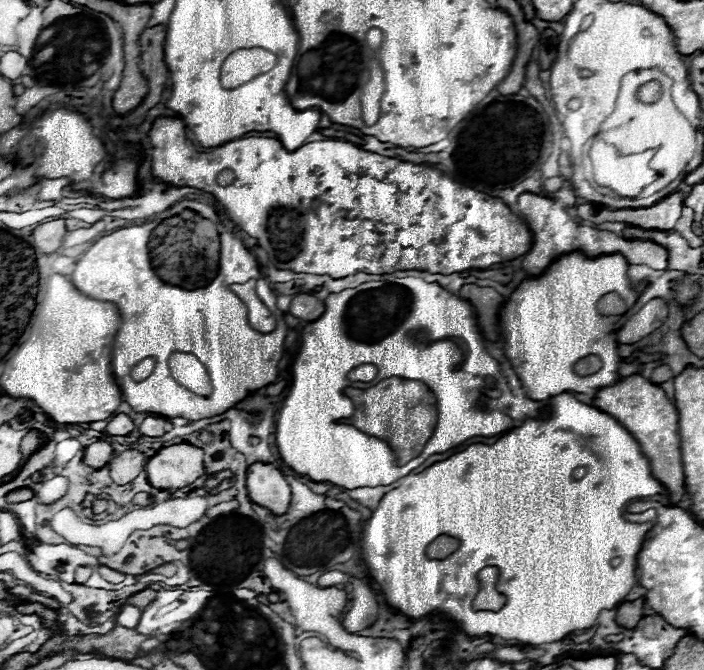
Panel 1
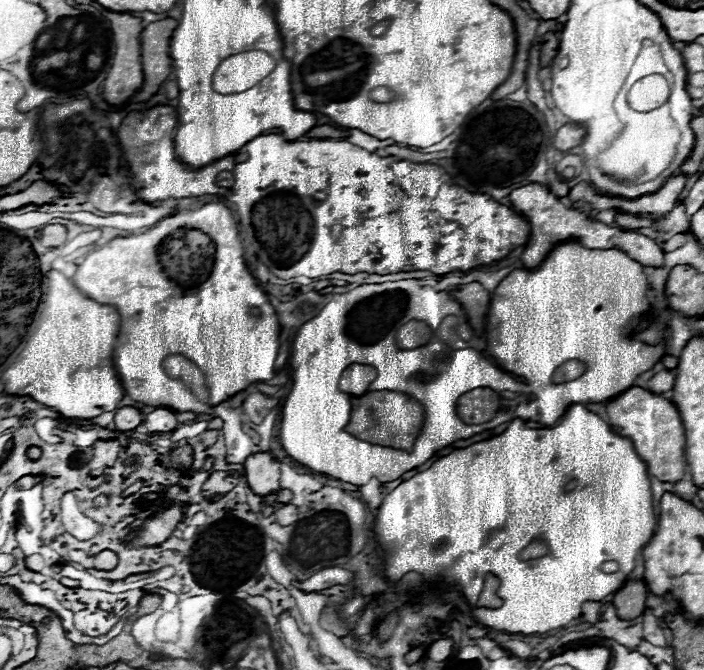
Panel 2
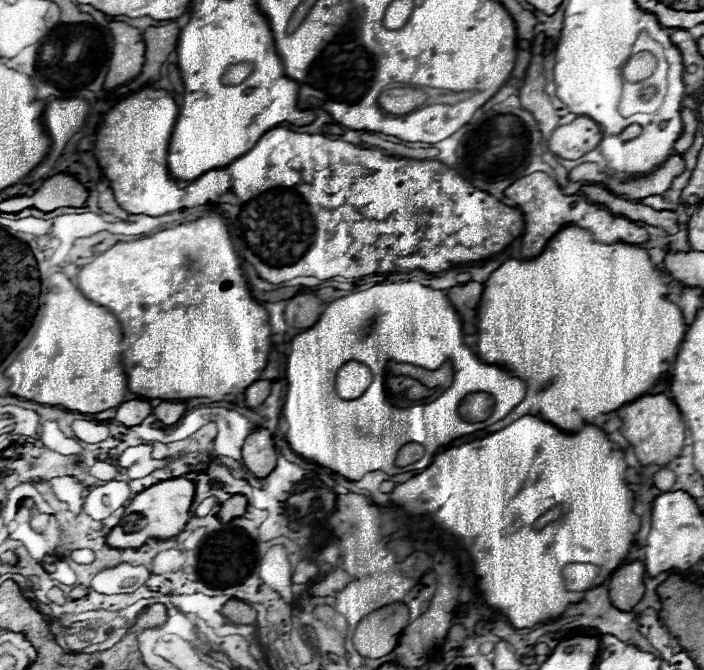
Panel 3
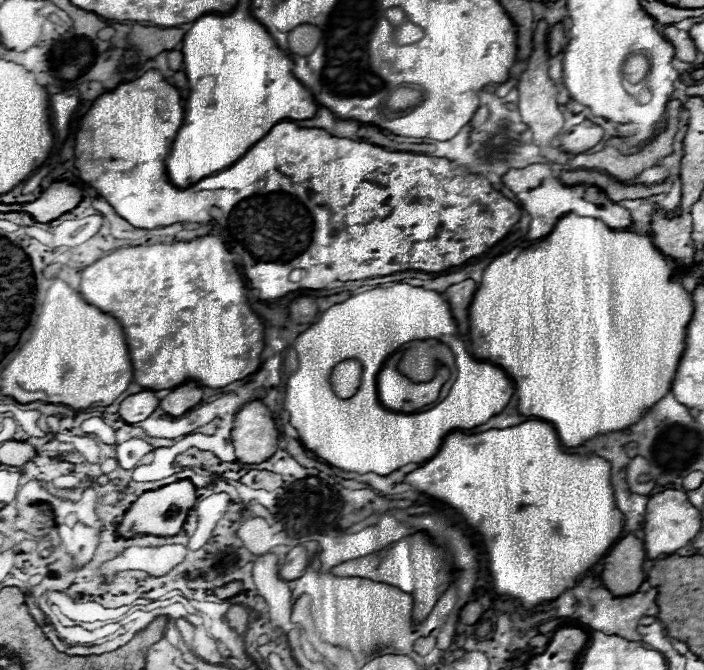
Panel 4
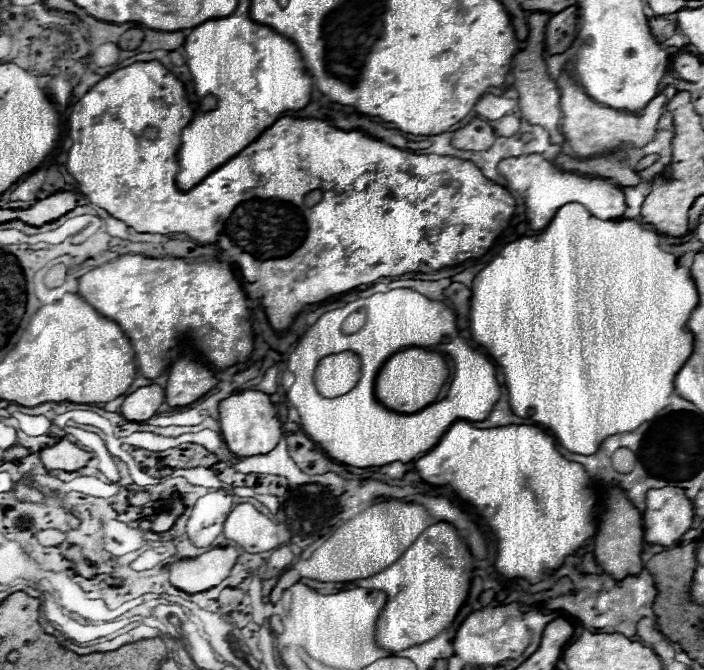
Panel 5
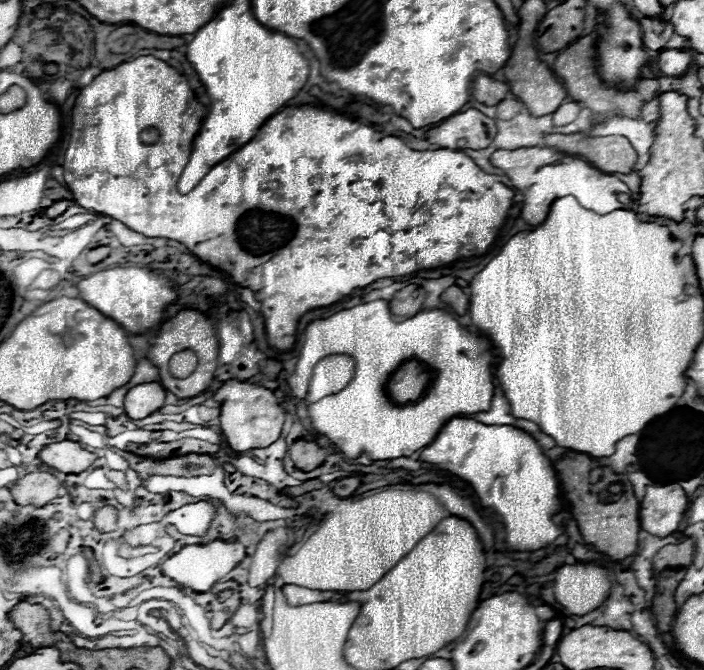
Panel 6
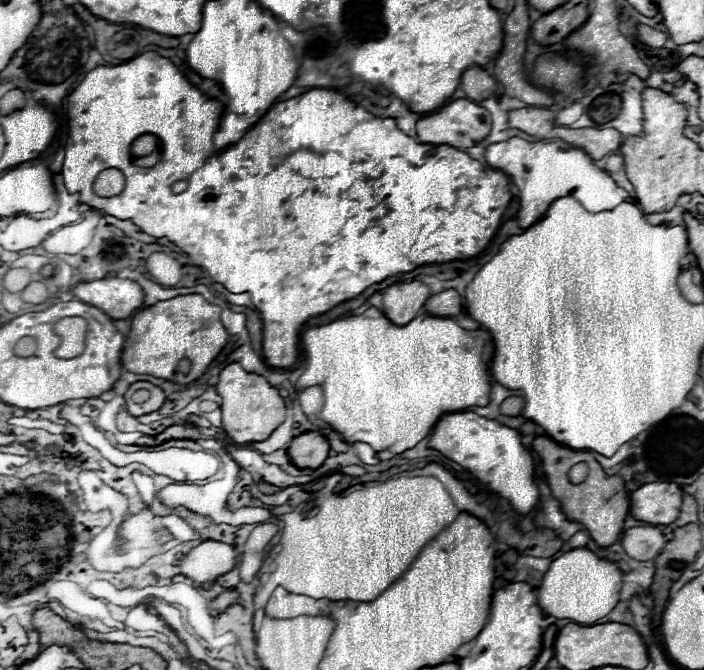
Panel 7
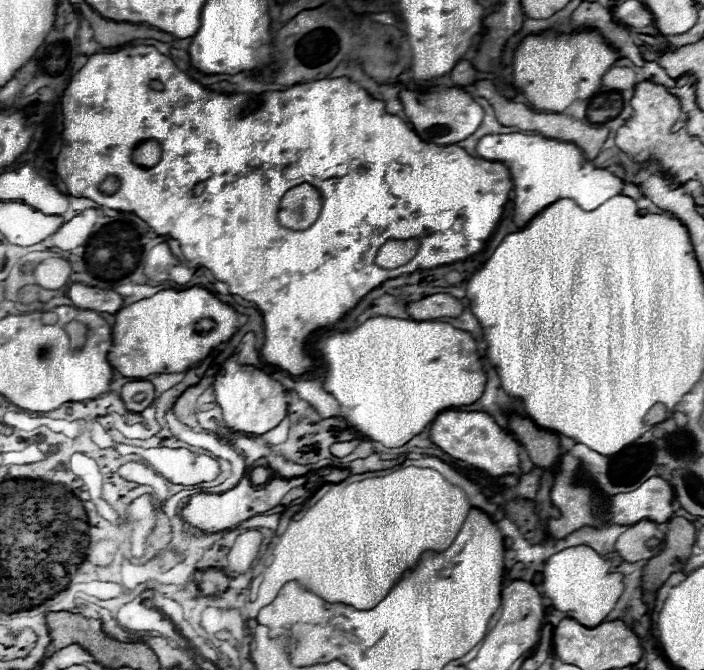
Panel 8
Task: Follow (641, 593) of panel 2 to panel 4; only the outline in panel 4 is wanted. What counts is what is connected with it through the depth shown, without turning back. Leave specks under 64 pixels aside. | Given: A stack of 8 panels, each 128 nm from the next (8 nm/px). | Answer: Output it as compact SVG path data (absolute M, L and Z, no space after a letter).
M632 534L620 538L620 540L612 546L612 550L606 554L606 558L604 558L604 570L602 570L602 582L604 582L604 586L606 586L614 596L630 596L630 594L634 594L634 592L638 592L640 584L644 582L644 570L642 570L644 558L646 558L646 552L644 552L642 540L638 540L638 538L632 536Z

